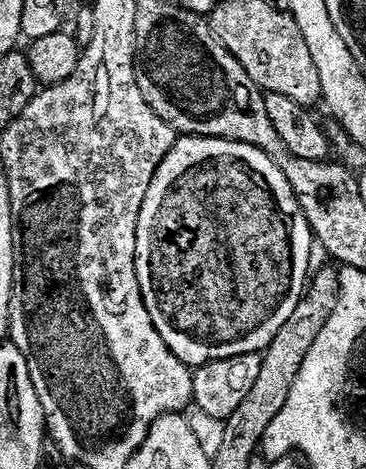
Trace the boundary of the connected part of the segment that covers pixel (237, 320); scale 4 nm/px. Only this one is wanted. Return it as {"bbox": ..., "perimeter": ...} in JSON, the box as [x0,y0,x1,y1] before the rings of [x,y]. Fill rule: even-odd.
{"bbox":[134,136,313,367],"perimeter":[[[180,136],[169,151],[169,155],[161,163],[161,167],[155,172],[145,203],[142,209],[138,210],[135,238],[137,239],[134,252],[137,279],[141,287],[141,295],[145,299],[145,307],[149,311],[149,319],[153,319],[153,327],[157,327],[161,339],[165,339],[173,355],[177,355],[177,359],[181,359],[189,367],[208,365],[211,361],[229,359],[246,353],[262,354],[273,343],[277,331],[280,331],[289,320],[289,315],[295,311],[299,301],[304,297],[309,284],[309,274],[313,269],[313,266],[311,267],[313,234],[293,187],[289,187],[277,163],[273,163],[273,159],[265,155],[265,151],[257,147],[249,147],[249,143],[212,137]]]}

